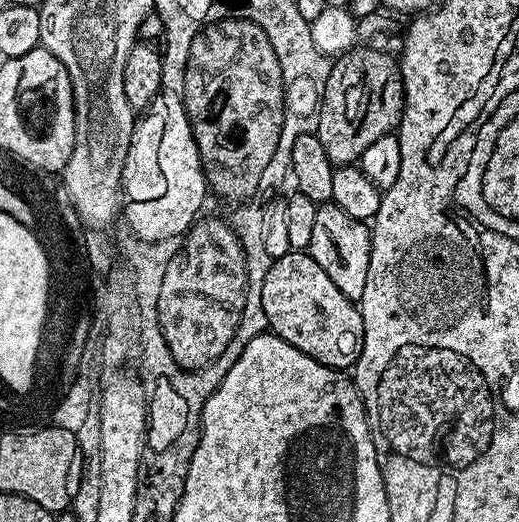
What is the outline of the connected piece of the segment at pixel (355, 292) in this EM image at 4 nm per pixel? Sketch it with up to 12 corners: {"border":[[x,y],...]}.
{"border":[[316,205],[309,253],[329,280],[365,292],[371,226]]}

